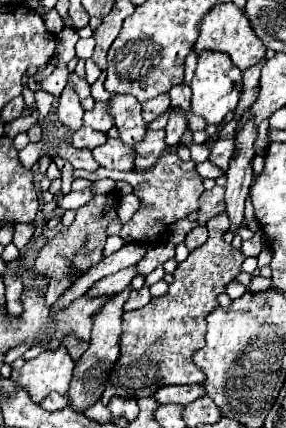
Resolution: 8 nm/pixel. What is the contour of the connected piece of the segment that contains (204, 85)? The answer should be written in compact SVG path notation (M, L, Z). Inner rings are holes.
M204 50L198 56L198 66L190 88L192 88L192 112L206 118L208 124L222 126L224 116L228 112L234 112L238 106L240 92L242 92L242 72L232 64L228 54Z

